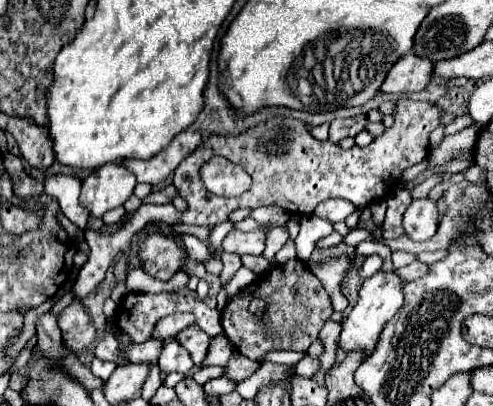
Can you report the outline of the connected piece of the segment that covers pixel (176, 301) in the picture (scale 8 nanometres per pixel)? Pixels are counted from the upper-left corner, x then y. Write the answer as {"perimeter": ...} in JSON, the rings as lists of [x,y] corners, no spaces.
{"perimeter":[[[161,292],[161,294],[127,294],[123,300],[121,300],[123,306],[117,308],[117,314],[115,314],[115,322],[119,326],[121,332],[129,334],[133,338],[133,342],[145,342],[149,340],[151,336],[151,330],[155,326],[155,322],[167,314],[173,314],[173,312],[189,312],[195,316],[197,324],[209,334],[209,336],[215,336],[215,334],[221,334],[221,314],[219,310],[213,310],[209,308],[203,300],[197,300],[193,296],[181,296],[181,294],[175,294],[175,292]]]}

